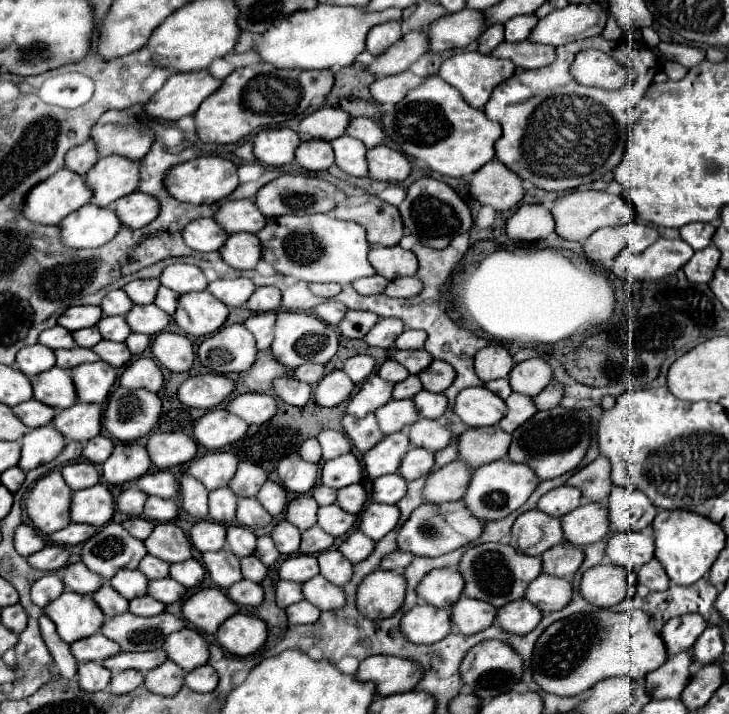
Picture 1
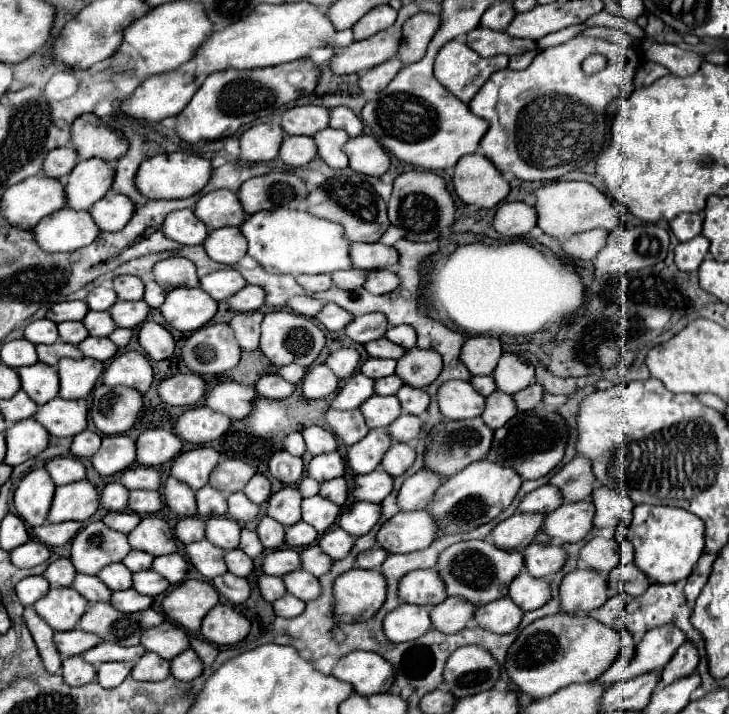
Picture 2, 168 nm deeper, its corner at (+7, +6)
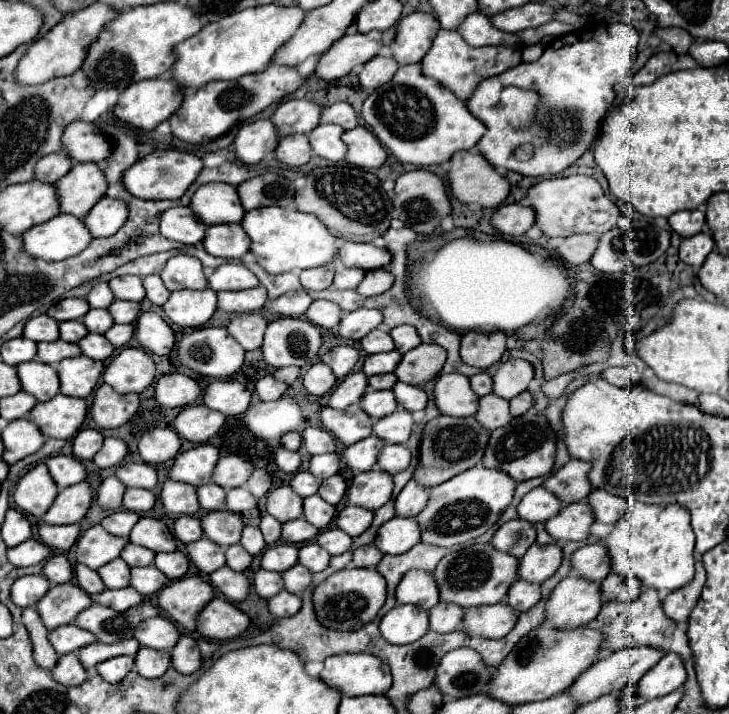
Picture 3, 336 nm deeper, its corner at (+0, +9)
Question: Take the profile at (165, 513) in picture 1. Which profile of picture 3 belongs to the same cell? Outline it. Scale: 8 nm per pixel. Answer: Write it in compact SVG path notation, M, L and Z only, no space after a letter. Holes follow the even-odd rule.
M127 488L123 498L123 508L131 512L145 512L155 506L157 494L153 490L141 490L141 488ZM137 506L149 506L149 508L137 508Z

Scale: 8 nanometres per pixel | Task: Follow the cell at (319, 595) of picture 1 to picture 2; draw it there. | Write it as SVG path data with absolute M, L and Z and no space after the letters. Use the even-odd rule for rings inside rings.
M304 569L292 571L292 573L284 575L282 579L286 585L286 591L302 601L310 601L310 599L316 599L320 595L320 581Z

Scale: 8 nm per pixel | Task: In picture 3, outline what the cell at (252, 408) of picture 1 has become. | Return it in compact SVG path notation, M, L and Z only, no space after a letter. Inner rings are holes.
M215 380L207 386L203 402L211 410L219 410L225 416L239 416L249 408L251 392L237 380Z

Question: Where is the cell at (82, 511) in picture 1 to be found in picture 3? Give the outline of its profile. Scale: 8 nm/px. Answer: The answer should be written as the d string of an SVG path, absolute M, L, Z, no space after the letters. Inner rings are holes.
M79 482L75 486L63 488L47 514L43 516L43 522L50 525L65 525L79 522L93 500L93 490L89 482Z

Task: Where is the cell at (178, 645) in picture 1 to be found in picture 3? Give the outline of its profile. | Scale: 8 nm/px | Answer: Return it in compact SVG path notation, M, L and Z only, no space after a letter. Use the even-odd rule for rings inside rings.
M163 616L143 620L135 634L141 646L153 650L173 650L173 646L179 642L179 636L181 632L177 630L177 626Z

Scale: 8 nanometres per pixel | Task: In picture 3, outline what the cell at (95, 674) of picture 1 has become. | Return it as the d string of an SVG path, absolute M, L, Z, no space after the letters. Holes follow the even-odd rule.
M77 654L59 656L59 662L53 668L53 676L55 676L57 682L63 682L67 686L71 686L71 684L83 684L89 678L89 674L83 668L83 664L79 662Z

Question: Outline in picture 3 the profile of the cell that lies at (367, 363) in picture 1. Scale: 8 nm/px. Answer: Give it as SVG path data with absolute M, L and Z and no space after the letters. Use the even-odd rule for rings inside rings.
M337 346L337 348L329 350L327 354L323 354L321 360L331 366L331 370L335 372L337 378L345 378L357 364L359 350L353 346Z

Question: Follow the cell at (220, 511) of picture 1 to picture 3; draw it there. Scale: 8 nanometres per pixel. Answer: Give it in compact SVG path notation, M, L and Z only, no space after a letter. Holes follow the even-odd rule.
M209 482L205 486L199 486L197 494L199 494L199 504L201 504L203 510L205 510L205 506L225 506L227 492L213 482Z

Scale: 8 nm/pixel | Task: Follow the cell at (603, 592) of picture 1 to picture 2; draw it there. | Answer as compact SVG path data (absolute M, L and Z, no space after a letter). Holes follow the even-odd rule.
M576 569L562 579L558 591L560 611L568 615L586 615L606 603L608 581L602 573L594 573L590 569Z

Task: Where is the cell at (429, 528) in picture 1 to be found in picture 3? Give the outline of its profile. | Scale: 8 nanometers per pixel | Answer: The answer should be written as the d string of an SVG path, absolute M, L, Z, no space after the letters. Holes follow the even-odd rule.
M395 516L379 528L375 546L383 554L403 554L421 542L421 528L415 518Z

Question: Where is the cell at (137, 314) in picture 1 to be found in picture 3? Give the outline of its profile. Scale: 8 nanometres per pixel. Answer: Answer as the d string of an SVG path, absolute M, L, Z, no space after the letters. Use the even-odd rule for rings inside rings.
M115 300L109 306L109 312L115 320L115 324L131 324L137 320L139 312L141 312L141 304L139 302L125 302L125 300Z

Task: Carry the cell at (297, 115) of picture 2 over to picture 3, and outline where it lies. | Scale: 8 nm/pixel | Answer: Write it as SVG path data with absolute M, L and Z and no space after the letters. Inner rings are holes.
M285 100L277 106L271 122L279 130L281 136L289 134L309 134L315 126L319 126L321 106L311 100Z

